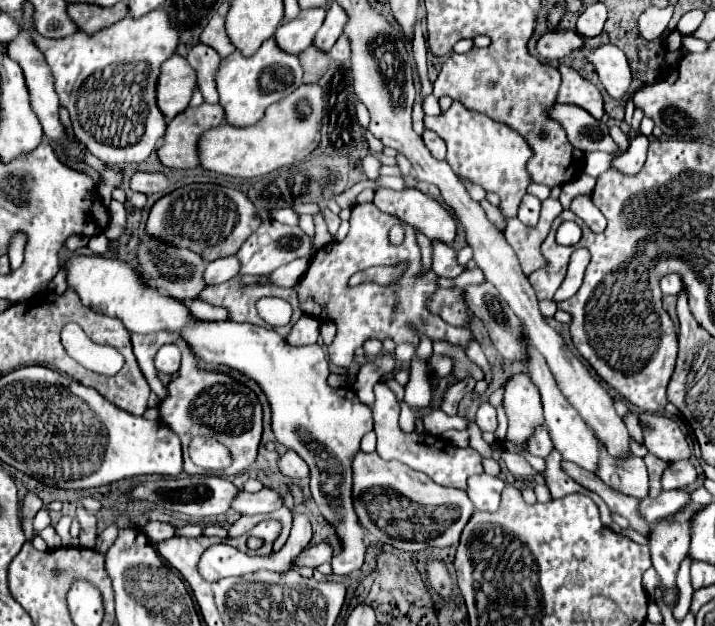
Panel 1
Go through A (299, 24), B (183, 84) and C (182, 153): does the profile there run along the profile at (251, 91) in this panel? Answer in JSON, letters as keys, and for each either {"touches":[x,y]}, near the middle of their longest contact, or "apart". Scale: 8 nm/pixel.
{"A":{"touches":[282,48]},"B":"apart","C":{"touches":[224,110]}}

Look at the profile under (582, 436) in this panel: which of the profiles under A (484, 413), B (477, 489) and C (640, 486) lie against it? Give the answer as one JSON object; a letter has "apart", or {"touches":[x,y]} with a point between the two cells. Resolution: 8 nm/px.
{"A":"apart","B":"apart","C":{"touches":[597,455]}}

